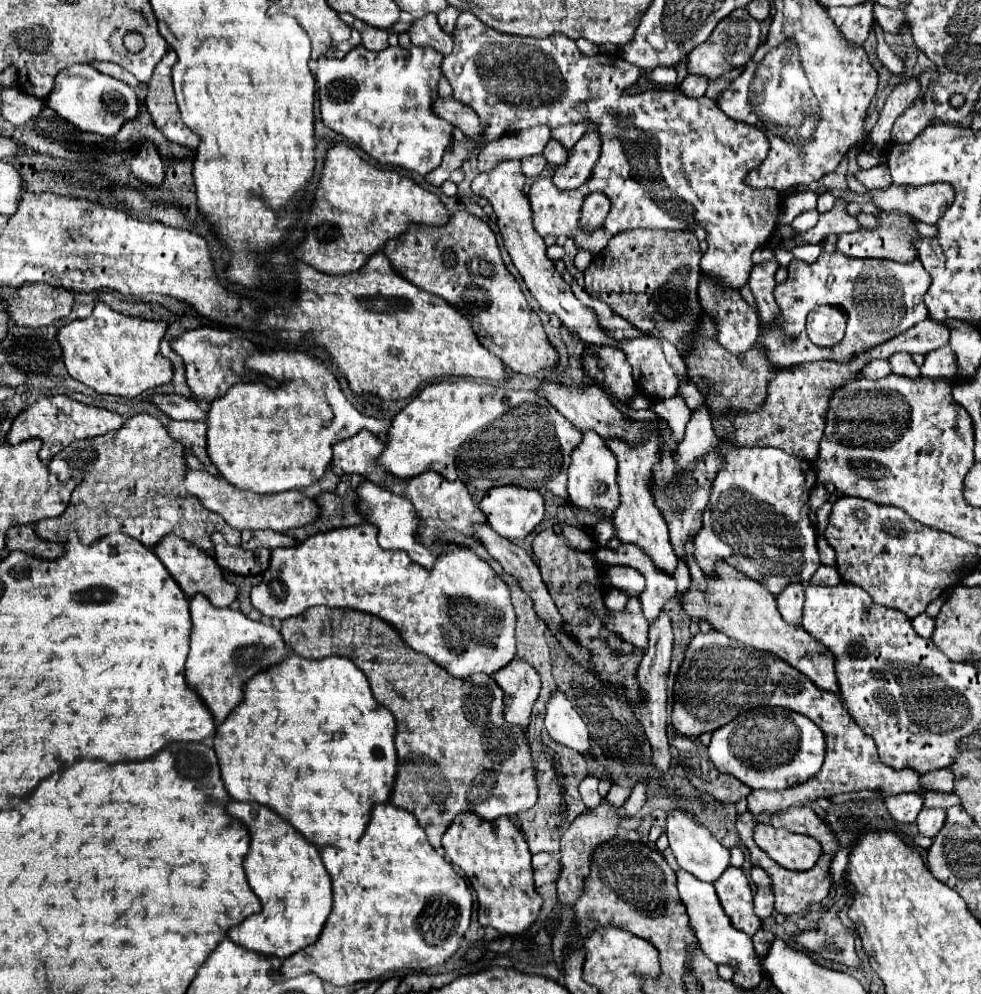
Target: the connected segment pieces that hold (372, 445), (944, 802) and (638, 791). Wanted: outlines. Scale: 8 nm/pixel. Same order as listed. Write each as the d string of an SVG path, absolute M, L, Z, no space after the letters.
M360 431L354 439L344 439L334 445L332 465L344 473L358 473L376 483L386 475L376 467L376 453L380 451L384 451L384 443L372 433Z
M924 793L924 805L926 807L940 807L940 809L948 809L952 805L960 805L960 799L950 793Z
M638 783L638 785L632 789L632 793L630 793L630 797L626 799L626 803L622 805L624 817L634 817L634 815L640 811L640 807L644 805L644 801L646 801L646 785L644 785L644 783Z

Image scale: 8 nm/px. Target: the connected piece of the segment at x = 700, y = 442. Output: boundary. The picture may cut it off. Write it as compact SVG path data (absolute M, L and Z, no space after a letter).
M706 405L692 411L690 423L686 427L686 437L678 443L678 457L676 463L680 469L686 469L690 463L700 459L710 447L716 445L716 435L712 429L710 411Z

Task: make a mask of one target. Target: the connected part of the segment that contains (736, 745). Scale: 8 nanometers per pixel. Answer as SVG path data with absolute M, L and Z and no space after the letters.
M762 707L738 715L728 725L712 733L708 755L720 773L740 779L750 789L788 789L820 771L824 763L824 733L804 715Z

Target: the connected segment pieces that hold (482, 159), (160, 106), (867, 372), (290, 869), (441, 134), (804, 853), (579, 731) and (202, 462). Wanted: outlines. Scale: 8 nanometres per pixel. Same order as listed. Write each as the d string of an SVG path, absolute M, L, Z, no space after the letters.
M532 127L506 133L500 139L488 143L484 151L478 153L478 171L484 173L492 169L500 159L521 160L528 155L538 155L544 151L548 141L550 141L548 127Z
M170 49L164 59L156 65L154 75L148 83L148 95L146 95L146 109L152 117L152 123L164 133L164 137L176 145L184 147L196 147L200 143L200 137L194 135L182 121L180 109L174 99L174 89L170 81L170 69L176 63L176 53Z
M884 359L872 361L872 363L868 363L868 367L862 369L862 375L864 375L866 379L882 379L882 377L886 377L888 373L890 373L890 371L888 371L888 361L884 361Z
M232 799L226 805L226 813L242 821L250 833L250 849L242 867L262 906L260 913L234 925L228 931L228 937L250 951L286 959L320 937L320 929L332 909L330 875L324 869L318 847L272 809L254 801L242 803Z
M414 45L408 47L408 49L404 49L404 47L386 47L382 51L368 51L366 47L354 47L344 59L336 59L334 55L320 57L318 59L318 69L316 69L316 83L318 83L318 99L320 99L320 113L322 113L324 125L330 127L332 131L344 135L350 143L358 145L362 151L366 151L370 157L374 157L382 165L400 165L400 167L406 167L406 169L416 171L420 175L428 175L430 171L434 171L442 163L442 153L452 143L452 129L454 129L454 125L450 125L448 121L444 121L444 119L440 119L432 113L432 101L438 97L436 85L438 85L438 79L442 75L440 63L442 63L442 55L436 49L432 49L432 47L414 47Z
M762 823L754 827L754 841L778 865L794 871L812 869L820 857L820 845L814 839Z
M562 691L552 693L552 697L546 701L544 721L550 737L556 743L566 745L578 753L590 751L590 733L586 729L586 723L574 711L572 703Z
M172 421L168 425L172 439L186 443L186 461L190 469L216 475L218 469L206 453L206 423L204 421Z

